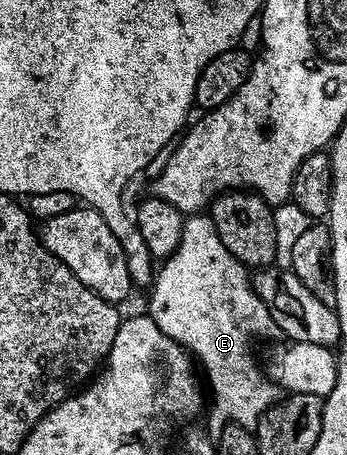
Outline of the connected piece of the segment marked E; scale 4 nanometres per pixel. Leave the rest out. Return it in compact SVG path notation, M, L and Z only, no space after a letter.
M208 213L191 214L184 219L182 238L173 254L160 263L148 294L149 317L185 347L209 377L207 390L213 393L213 411L209 414L208 433L220 435L221 427L228 422L256 427L263 412L278 401L279 386L276 381L265 379L253 355L253 338L269 338L278 333L278 328L253 290L250 271L223 248L223 240L219 240Z

